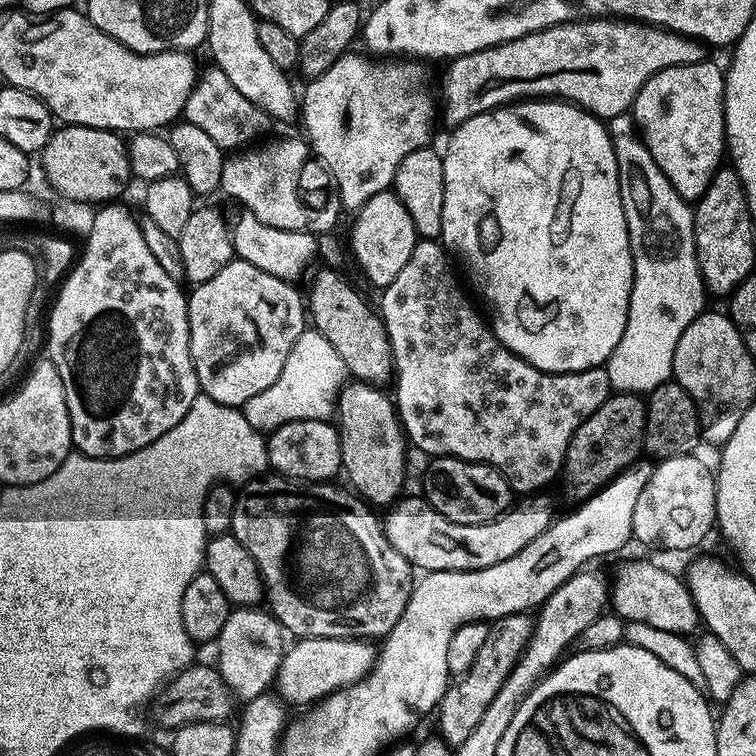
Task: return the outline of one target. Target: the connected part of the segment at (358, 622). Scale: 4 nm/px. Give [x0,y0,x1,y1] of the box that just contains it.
[230,474,414,640]

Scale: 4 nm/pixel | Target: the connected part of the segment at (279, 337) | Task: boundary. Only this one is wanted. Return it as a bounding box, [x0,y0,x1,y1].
[188,258,306,406]

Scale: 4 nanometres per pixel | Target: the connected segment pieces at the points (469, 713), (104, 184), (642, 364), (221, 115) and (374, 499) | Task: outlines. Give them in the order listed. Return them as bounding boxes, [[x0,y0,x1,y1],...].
[[434,612,533,746],[38,124,133,206],[606,115,706,394],[182,66,270,150],[334,382,406,506]]

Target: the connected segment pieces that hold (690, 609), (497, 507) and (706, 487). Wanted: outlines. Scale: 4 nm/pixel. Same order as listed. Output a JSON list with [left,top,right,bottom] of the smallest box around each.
[[610,560,701,637],[423,456,513,524],[630,455,716,552]]

